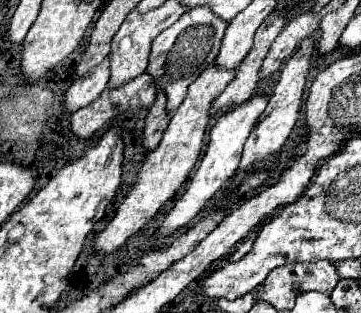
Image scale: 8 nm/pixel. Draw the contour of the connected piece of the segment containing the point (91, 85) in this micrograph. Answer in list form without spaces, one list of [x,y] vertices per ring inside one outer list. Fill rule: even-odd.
[[[109,56],[93,66],[85,76],[75,78],[75,82],[71,84],[71,88],[65,94],[65,106],[69,112],[75,112],[87,104],[91,104],[95,98],[99,98],[99,94],[107,88],[109,82]]]

